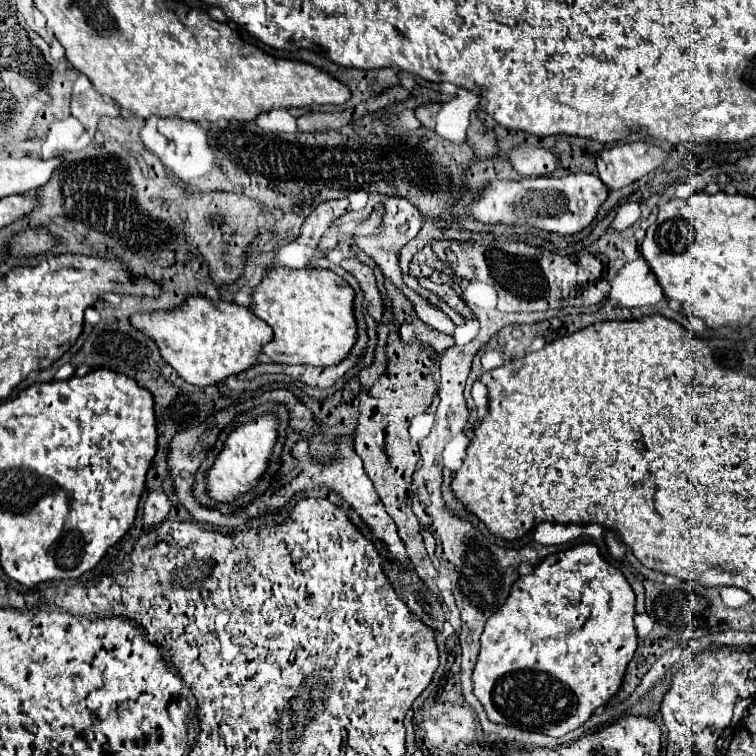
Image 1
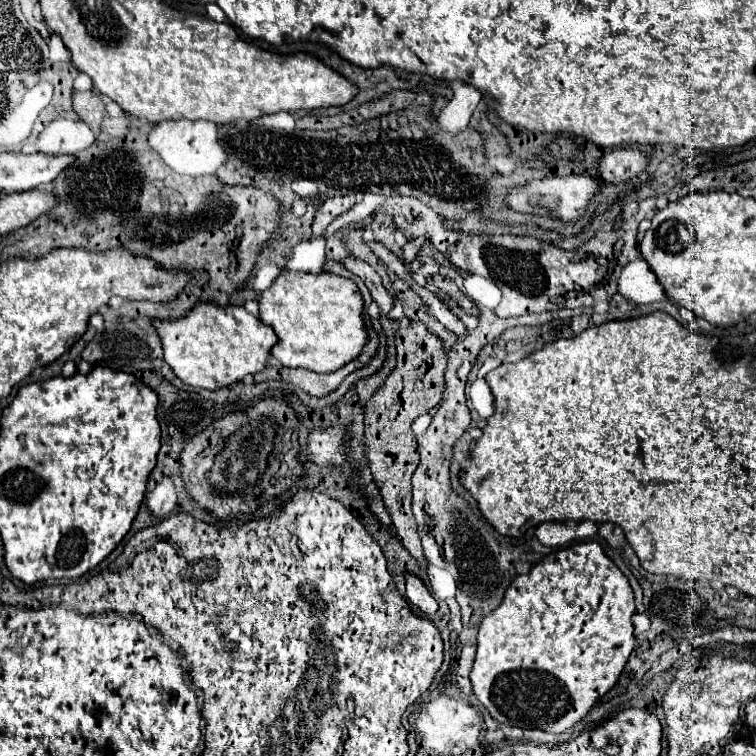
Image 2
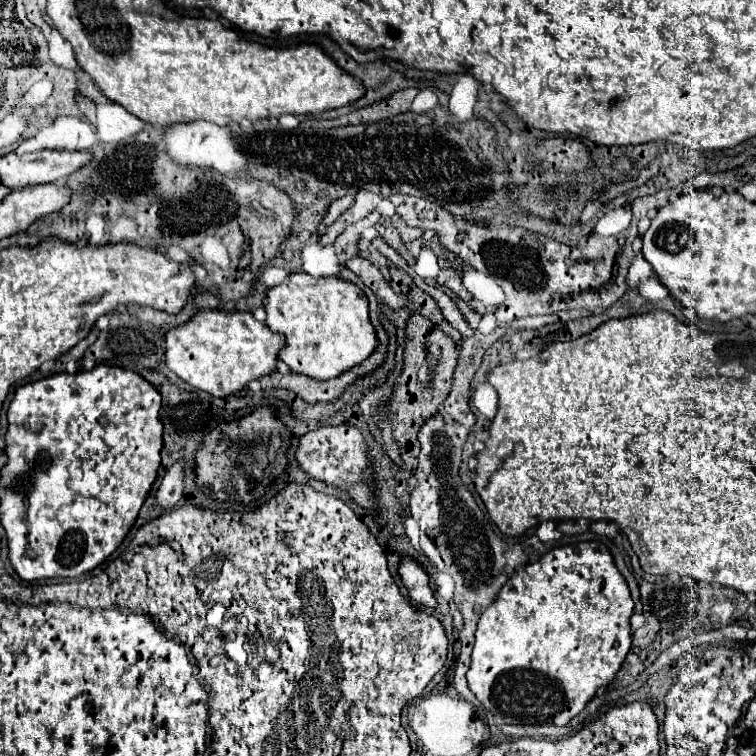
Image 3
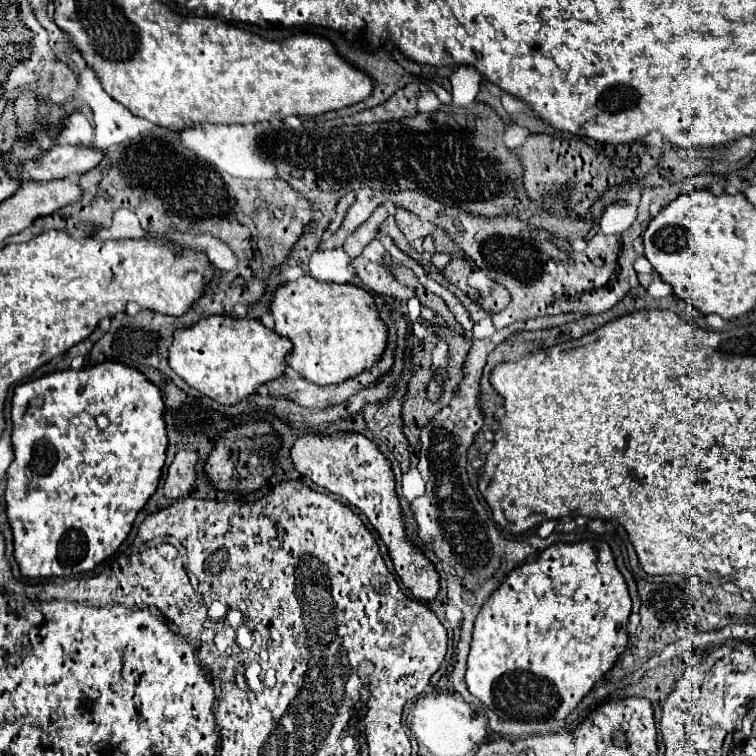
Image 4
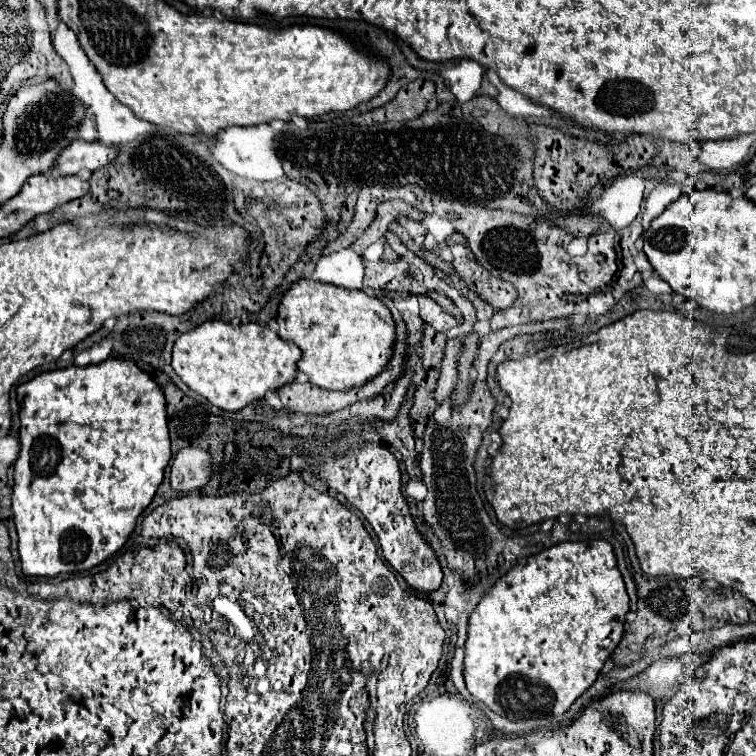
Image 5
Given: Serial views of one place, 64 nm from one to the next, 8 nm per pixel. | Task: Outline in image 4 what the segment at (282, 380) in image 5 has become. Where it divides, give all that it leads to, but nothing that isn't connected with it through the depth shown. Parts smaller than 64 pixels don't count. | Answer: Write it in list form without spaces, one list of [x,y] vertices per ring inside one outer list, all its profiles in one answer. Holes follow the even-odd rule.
[[[208,316],[196,322],[186,330],[174,332],[172,346],[168,348],[168,364],[170,368],[192,388],[200,394],[210,396],[220,404],[236,404],[244,400],[248,394],[254,394],[260,384],[274,380],[284,374],[284,356],[292,350],[292,344],[286,336],[276,334],[274,330],[266,328],[260,320],[254,318],[230,318],[230,316]]]

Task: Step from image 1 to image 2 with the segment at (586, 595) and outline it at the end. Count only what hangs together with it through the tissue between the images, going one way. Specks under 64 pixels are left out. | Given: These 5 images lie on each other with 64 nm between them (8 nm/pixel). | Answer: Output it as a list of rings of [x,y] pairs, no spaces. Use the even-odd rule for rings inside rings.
[[[580,542],[580,544],[572,544],[568,548],[556,550],[556,552],[548,554],[544,560],[540,560],[530,570],[530,574],[516,576],[514,582],[508,586],[502,604],[482,620],[480,632],[478,632],[478,652],[476,652],[474,668],[470,672],[472,690],[478,696],[478,700],[484,704],[484,708],[490,712],[490,716],[500,724],[510,724],[510,726],[518,726],[518,728],[538,728],[538,730],[562,734],[568,728],[572,728],[576,722],[580,722],[594,708],[594,704],[598,700],[602,700],[610,688],[616,686],[616,682],[634,650],[634,644],[636,644],[634,624],[632,624],[634,612],[636,612],[634,610],[634,594],[632,594],[632,588],[630,588],[626,576],[604,554],[604,550],[598,542]]]

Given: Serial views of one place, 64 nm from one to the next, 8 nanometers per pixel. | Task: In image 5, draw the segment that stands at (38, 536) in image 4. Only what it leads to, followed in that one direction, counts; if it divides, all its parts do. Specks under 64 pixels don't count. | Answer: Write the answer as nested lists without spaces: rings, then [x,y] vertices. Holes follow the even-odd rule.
[[[108,358],[84,368],[44,372],[16,388],[20,404],[20,454],[14,462],[12,514],[26,576],[58,576],[92,570],[116,554],[138,516],[152,502],[170,460],[164,392],[130,360]]]

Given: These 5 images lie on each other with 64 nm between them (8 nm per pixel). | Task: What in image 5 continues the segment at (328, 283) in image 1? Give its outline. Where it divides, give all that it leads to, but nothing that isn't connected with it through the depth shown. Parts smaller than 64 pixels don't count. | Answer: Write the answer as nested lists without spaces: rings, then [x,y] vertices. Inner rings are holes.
[[[298,280],[284,292],[278,304],[276,322],[278,334],[302,350],[298,370],[304,372],[312,384],[326,390],[348,390],[352,386],[362,386],[366,380],[380,374],[392,356],[396,328],[390,310],[378,298],[368,296],[362,290],[332,288],[330,284],[320,284],[316,280]]]

